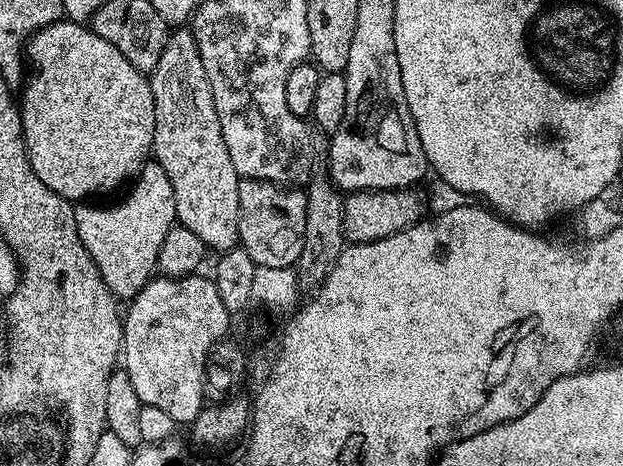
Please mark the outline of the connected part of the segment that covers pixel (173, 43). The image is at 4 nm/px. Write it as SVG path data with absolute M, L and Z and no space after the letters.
M177 28L168 35L166 46L159 56L152 73L148 75L151 96L155 100L155 136L152 157L167 172L171 188L175 188L175 212L177 222L191 228L199 240L213 252L224 252L238 245L239 236L239 184L241 178L231 164L231 152L223 140L223 128L219 128L219 116L215 100L211 96L211 84L207 72L203 72L203 60L195 44L192 29Z

